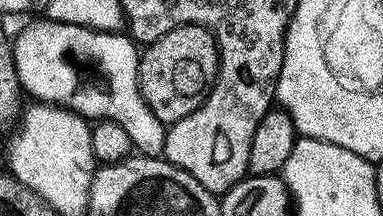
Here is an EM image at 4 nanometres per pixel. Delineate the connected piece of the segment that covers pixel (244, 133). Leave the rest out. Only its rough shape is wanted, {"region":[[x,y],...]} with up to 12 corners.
{"region":[[214,85],[163,157],[225,194],[249,174],[265,90]]}

